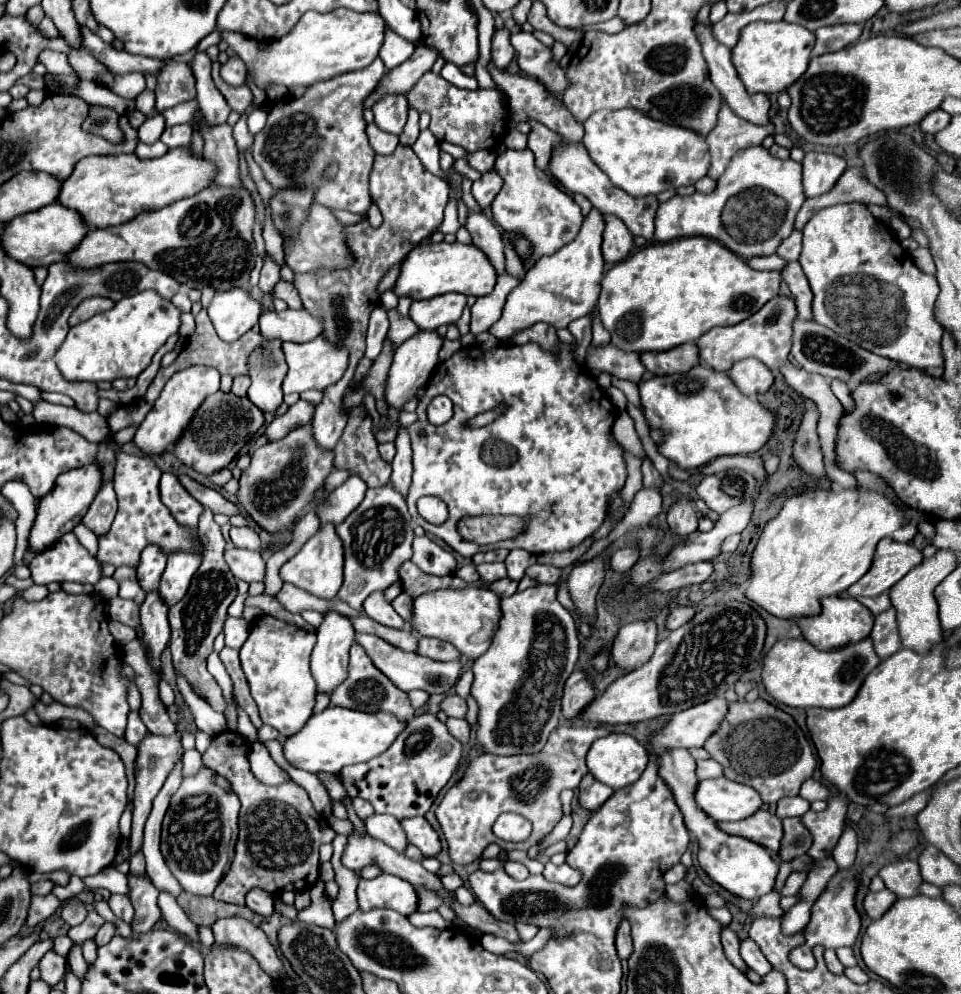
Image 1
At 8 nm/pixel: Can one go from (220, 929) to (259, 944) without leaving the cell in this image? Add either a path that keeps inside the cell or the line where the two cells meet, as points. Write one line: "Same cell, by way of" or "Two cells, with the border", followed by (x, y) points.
Same cell, by way of (228, 921), (249, 942)

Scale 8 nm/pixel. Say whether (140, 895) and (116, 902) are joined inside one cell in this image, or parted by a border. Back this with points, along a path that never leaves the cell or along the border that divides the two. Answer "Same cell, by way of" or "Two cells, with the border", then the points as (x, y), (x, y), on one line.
Two cells, with the border (128, 894), (131, 903), (134, 907), (134, 919), (131, 924)

